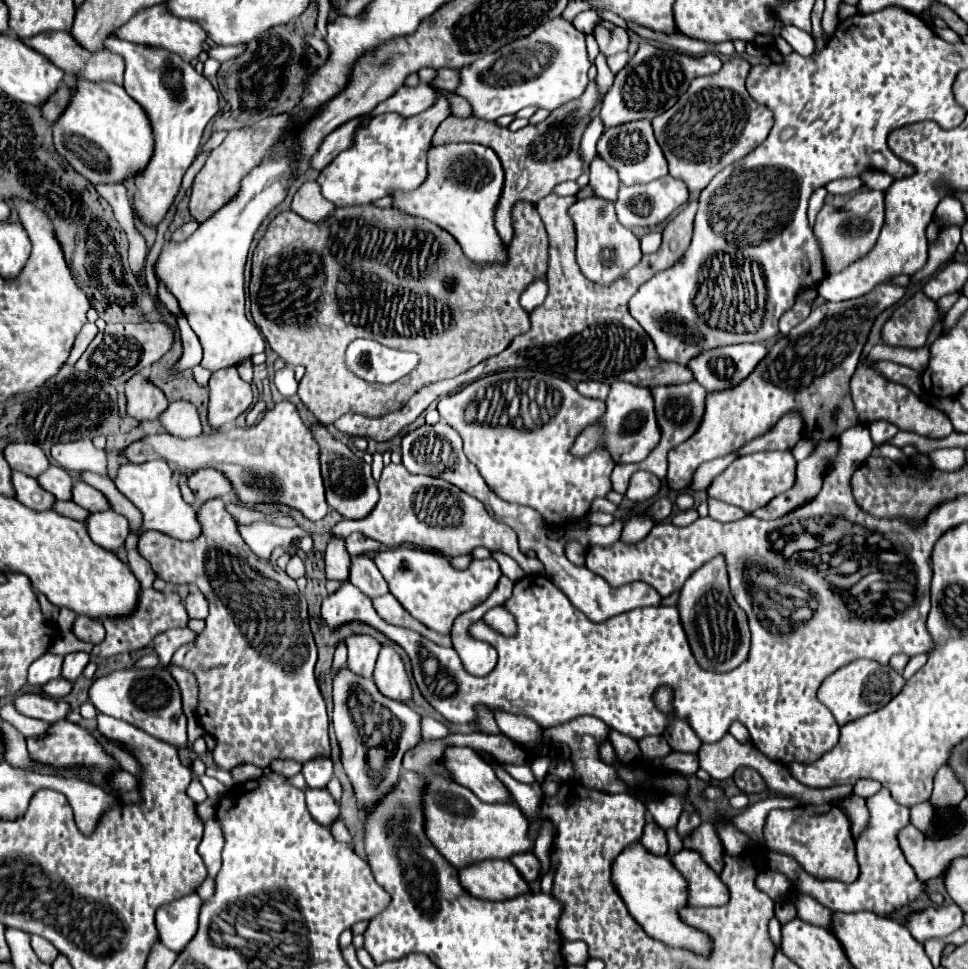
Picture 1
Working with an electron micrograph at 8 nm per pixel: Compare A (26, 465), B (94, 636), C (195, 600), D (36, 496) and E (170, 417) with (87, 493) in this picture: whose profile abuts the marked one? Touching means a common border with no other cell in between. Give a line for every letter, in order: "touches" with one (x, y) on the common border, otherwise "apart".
A: apart
B: apart
C: apart
D: apart
E: apart

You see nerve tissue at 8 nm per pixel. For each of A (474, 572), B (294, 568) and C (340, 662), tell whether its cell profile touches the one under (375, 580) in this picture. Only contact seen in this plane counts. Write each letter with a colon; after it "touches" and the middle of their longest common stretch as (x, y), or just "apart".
A: touches (380, 571)
B: apart
C: apart

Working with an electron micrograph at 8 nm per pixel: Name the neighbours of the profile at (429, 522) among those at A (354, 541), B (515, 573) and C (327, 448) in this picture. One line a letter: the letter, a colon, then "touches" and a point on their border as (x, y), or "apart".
A: touches (366, 537)
B: touches (512, 559)
C: touches (372, 510)

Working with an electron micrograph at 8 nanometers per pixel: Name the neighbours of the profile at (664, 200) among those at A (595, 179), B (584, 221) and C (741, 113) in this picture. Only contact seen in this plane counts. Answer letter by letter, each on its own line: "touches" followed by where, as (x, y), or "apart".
A: touches (617, 193)
B: touches (618, 219)
C: touches (682, 181)

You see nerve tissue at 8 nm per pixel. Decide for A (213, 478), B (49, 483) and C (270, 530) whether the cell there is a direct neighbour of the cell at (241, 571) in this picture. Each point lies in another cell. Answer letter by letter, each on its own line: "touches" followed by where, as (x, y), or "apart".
A: touches (209, 499)
B: apart
C: touches (248, 545)

